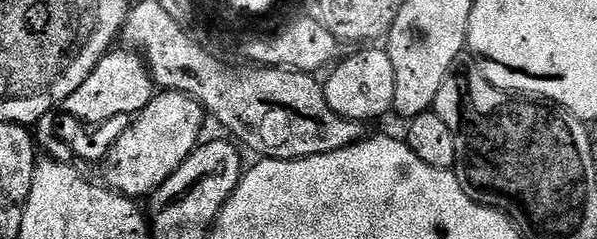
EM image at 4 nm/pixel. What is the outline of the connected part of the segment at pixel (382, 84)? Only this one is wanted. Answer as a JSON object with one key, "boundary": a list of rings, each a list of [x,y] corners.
{"boundary":[[[370,45],[355,50],[358,51],[355,55],[348,56],[342,64],[339,62],[333,68],[335,71],[324,79],[328,105],[332,105],[332,109],[336,109],[340,117],[367,121],[366,119],[378,119],[381,115],[391,114],[396,93],[396,69],[392,69],[392,61],[385,49],[378,48],[377,51],[374,47],[377,46]]]}

